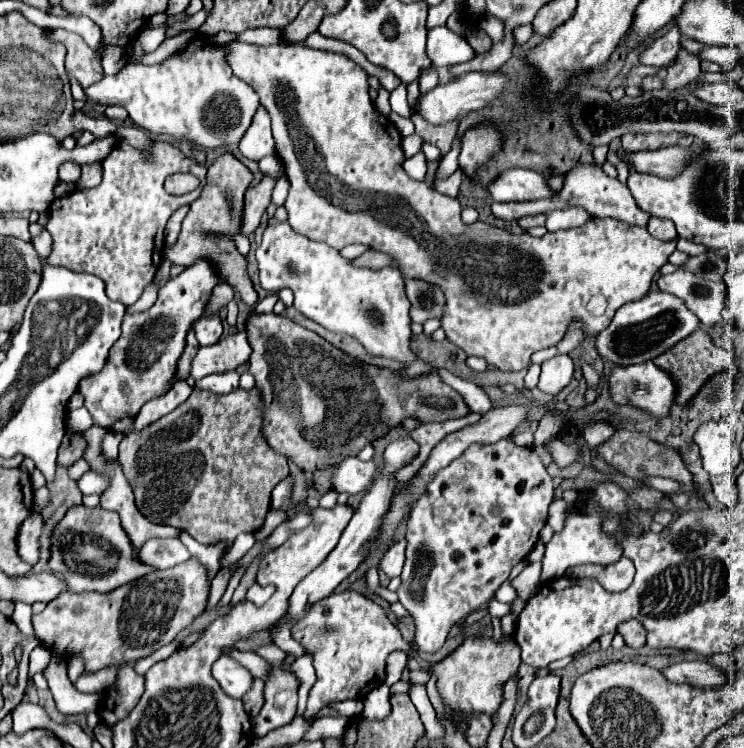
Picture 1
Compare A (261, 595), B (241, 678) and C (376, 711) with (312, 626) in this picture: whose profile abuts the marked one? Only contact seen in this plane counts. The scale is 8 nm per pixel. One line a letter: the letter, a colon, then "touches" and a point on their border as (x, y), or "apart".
A: apart
B: apart
C: touches (372, 689)

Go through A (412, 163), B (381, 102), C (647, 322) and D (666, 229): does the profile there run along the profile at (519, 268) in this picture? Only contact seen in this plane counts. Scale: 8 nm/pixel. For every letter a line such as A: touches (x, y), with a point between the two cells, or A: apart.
A: touches (407, 173)
B: touches (378, 110)
C: touches (618, 309)
D: touches (657, 238)

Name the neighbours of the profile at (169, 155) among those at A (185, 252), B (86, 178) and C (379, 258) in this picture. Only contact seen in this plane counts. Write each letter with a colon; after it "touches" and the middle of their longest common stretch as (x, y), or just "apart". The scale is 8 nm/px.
A: touches (202, 189)
B: touches (100, 181)
C: apart

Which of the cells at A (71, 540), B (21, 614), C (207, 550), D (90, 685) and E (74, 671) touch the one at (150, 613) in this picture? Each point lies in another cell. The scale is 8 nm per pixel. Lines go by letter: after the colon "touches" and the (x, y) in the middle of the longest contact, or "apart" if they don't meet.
A: touches (110, 589)
B: touches (34, 630)
C: touches (203, 565)
D: touches (101, 668)
E: touches (81, 657)

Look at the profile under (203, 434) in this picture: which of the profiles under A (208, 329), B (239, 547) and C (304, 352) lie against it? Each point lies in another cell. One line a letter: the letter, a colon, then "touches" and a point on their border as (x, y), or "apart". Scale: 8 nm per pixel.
A: apart
B: touches (241, 533)
C: touches (263, 426)

